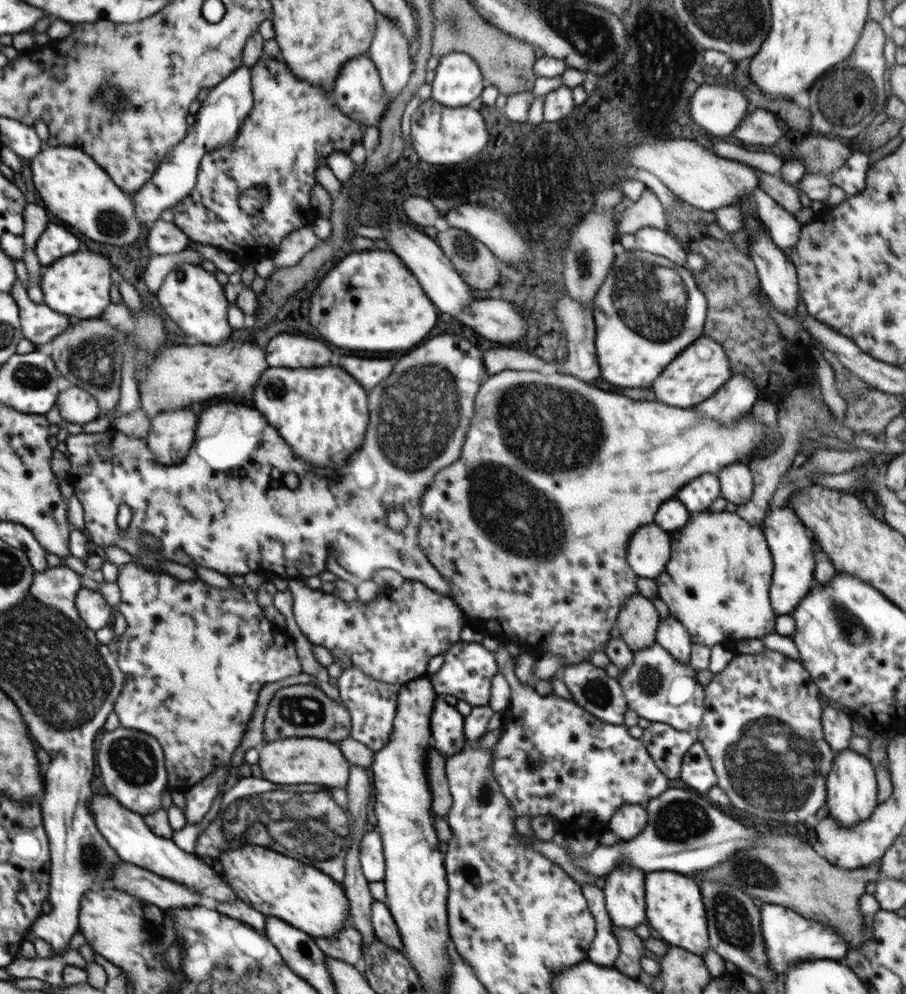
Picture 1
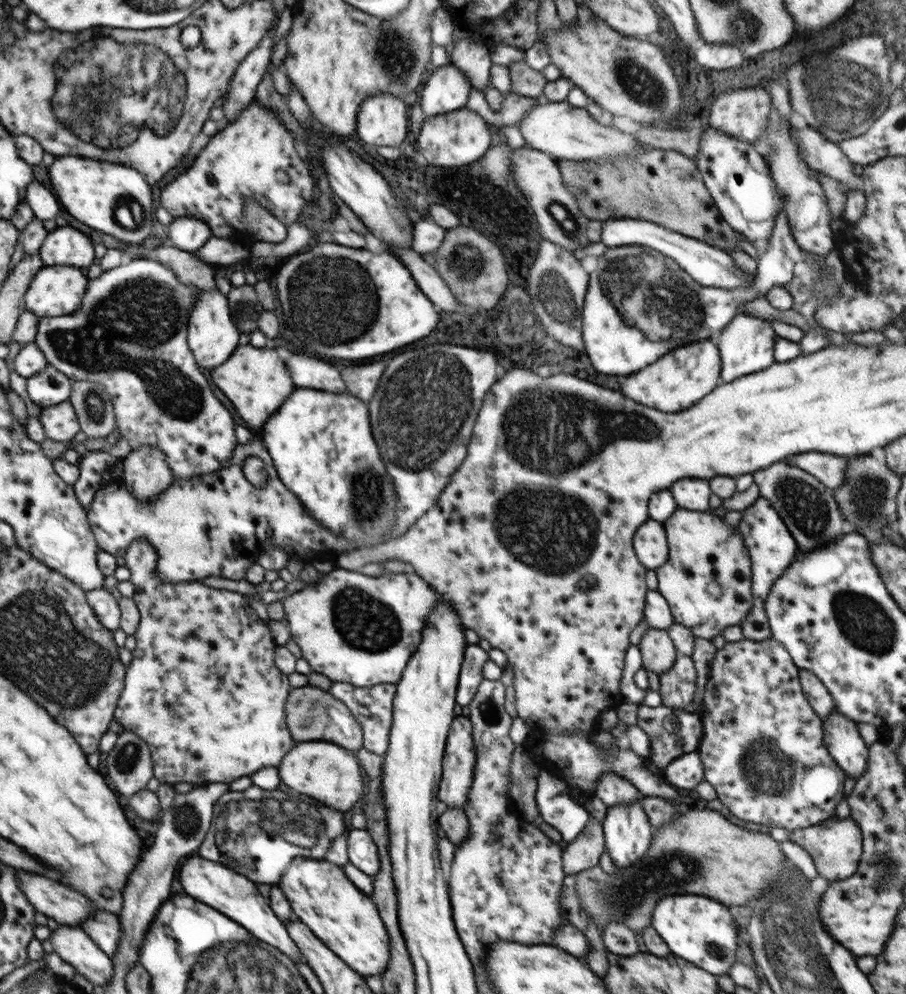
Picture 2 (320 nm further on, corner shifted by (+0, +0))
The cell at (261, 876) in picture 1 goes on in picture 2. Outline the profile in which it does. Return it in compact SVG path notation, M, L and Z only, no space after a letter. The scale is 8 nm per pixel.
M297 856L287 866L279 883L274 885L282 889L290 901L294 916L311 928L354 972L364 978L385 972L391 954L390 937L384 921L371 896L354 886L342 867L324 860Z

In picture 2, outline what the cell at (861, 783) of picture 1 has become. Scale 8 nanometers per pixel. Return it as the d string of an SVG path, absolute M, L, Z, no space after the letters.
M837 710L823 720L824 740L828 753L845 775L857 779L866 772L869 748L862 740L857 722Z

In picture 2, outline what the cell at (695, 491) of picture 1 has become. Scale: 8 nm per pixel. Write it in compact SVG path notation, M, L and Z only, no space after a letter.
M682 477L670 486L669 491L680 509L694 511L711 510L709 500L713 492L706 479Z

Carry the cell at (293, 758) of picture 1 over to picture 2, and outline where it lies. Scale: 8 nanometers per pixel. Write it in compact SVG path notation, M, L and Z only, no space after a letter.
M298 742L278 765L280 780L297 794L304 794L323 803L324 806L343 813L362 800L362 770L352 751L330 742Z

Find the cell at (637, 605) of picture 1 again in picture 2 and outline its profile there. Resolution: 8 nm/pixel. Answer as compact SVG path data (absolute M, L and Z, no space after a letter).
M650 627L639 642L643 667L657 675L668 672L675 663L678 652L665 630Z

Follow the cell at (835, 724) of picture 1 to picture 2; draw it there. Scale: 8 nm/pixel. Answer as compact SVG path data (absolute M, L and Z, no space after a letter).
M800 669L799 681L806 700L822 720L836 710L834 699L829 690L815 674L812 674L809 670Z

